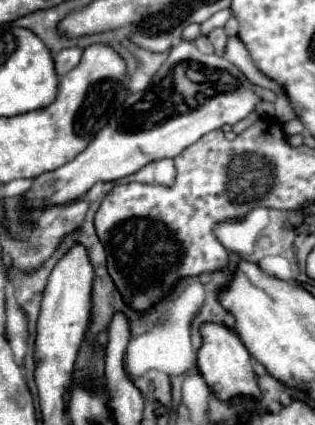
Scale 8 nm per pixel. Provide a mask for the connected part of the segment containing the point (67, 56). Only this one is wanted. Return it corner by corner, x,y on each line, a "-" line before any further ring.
78,47
62,49
60,53
56,53
54,55
54,69
56,69
56,73
60,77
66,75
72,67
76,67
76,63
80,63
80,55
82,55
82,49
78,49

